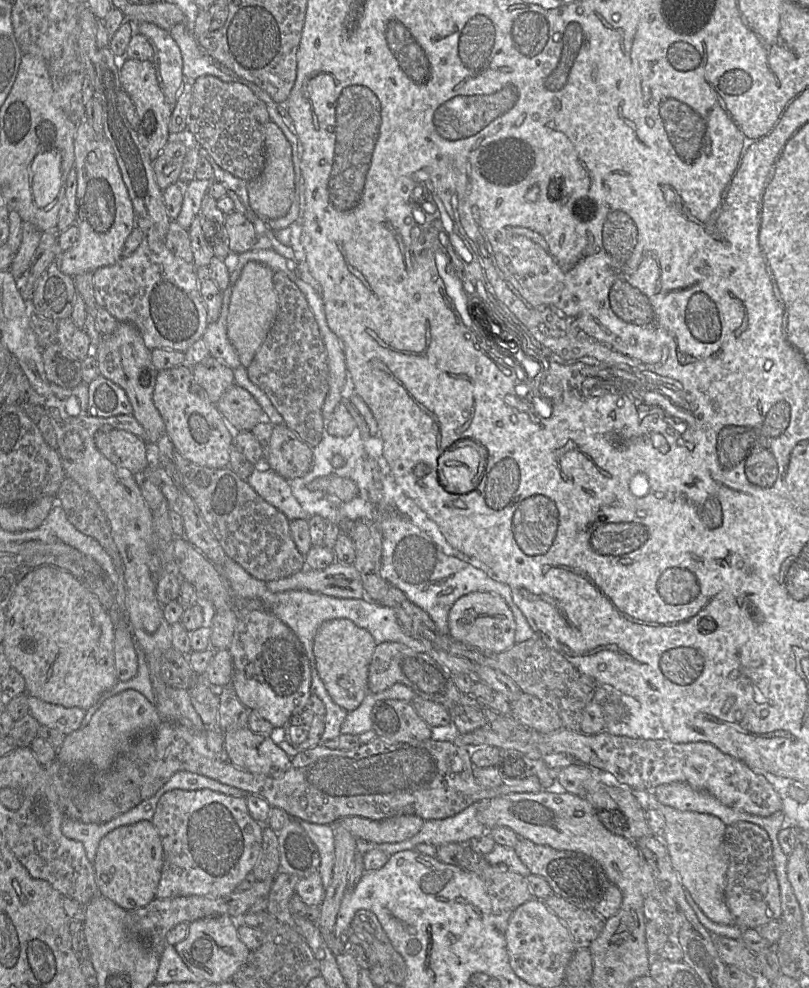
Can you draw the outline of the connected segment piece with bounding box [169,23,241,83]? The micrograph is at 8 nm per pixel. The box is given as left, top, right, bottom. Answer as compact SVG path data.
M186 23L173 26L169 33L178 44L183 59L183 75L186 81L195 81L201 76L214 76L232 83L239 82L239 77L231 77L222 72L211 57L203 50Z

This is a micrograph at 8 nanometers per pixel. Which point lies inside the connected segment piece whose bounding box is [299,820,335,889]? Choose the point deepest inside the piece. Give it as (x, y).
(322, 835)

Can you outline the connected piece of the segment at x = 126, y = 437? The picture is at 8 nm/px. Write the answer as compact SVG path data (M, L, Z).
M122 429L99 430L95 436L98 450L118 468L139 476L148 466L147 443Z

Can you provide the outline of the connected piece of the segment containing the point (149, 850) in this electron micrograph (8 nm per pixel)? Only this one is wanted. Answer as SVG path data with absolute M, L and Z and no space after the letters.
M151 821L118 827L100 841L93 862L98 894L125 911L142 908L156 898L163 862L162 841Z

